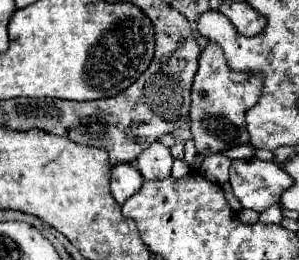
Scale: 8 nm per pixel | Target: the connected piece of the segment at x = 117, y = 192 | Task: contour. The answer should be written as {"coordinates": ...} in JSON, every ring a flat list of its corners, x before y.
{"coordinates":[[118,163,110,171,110,191,116,203,124,203,130,195,134,195,142,185,142,175,132,163]]}

